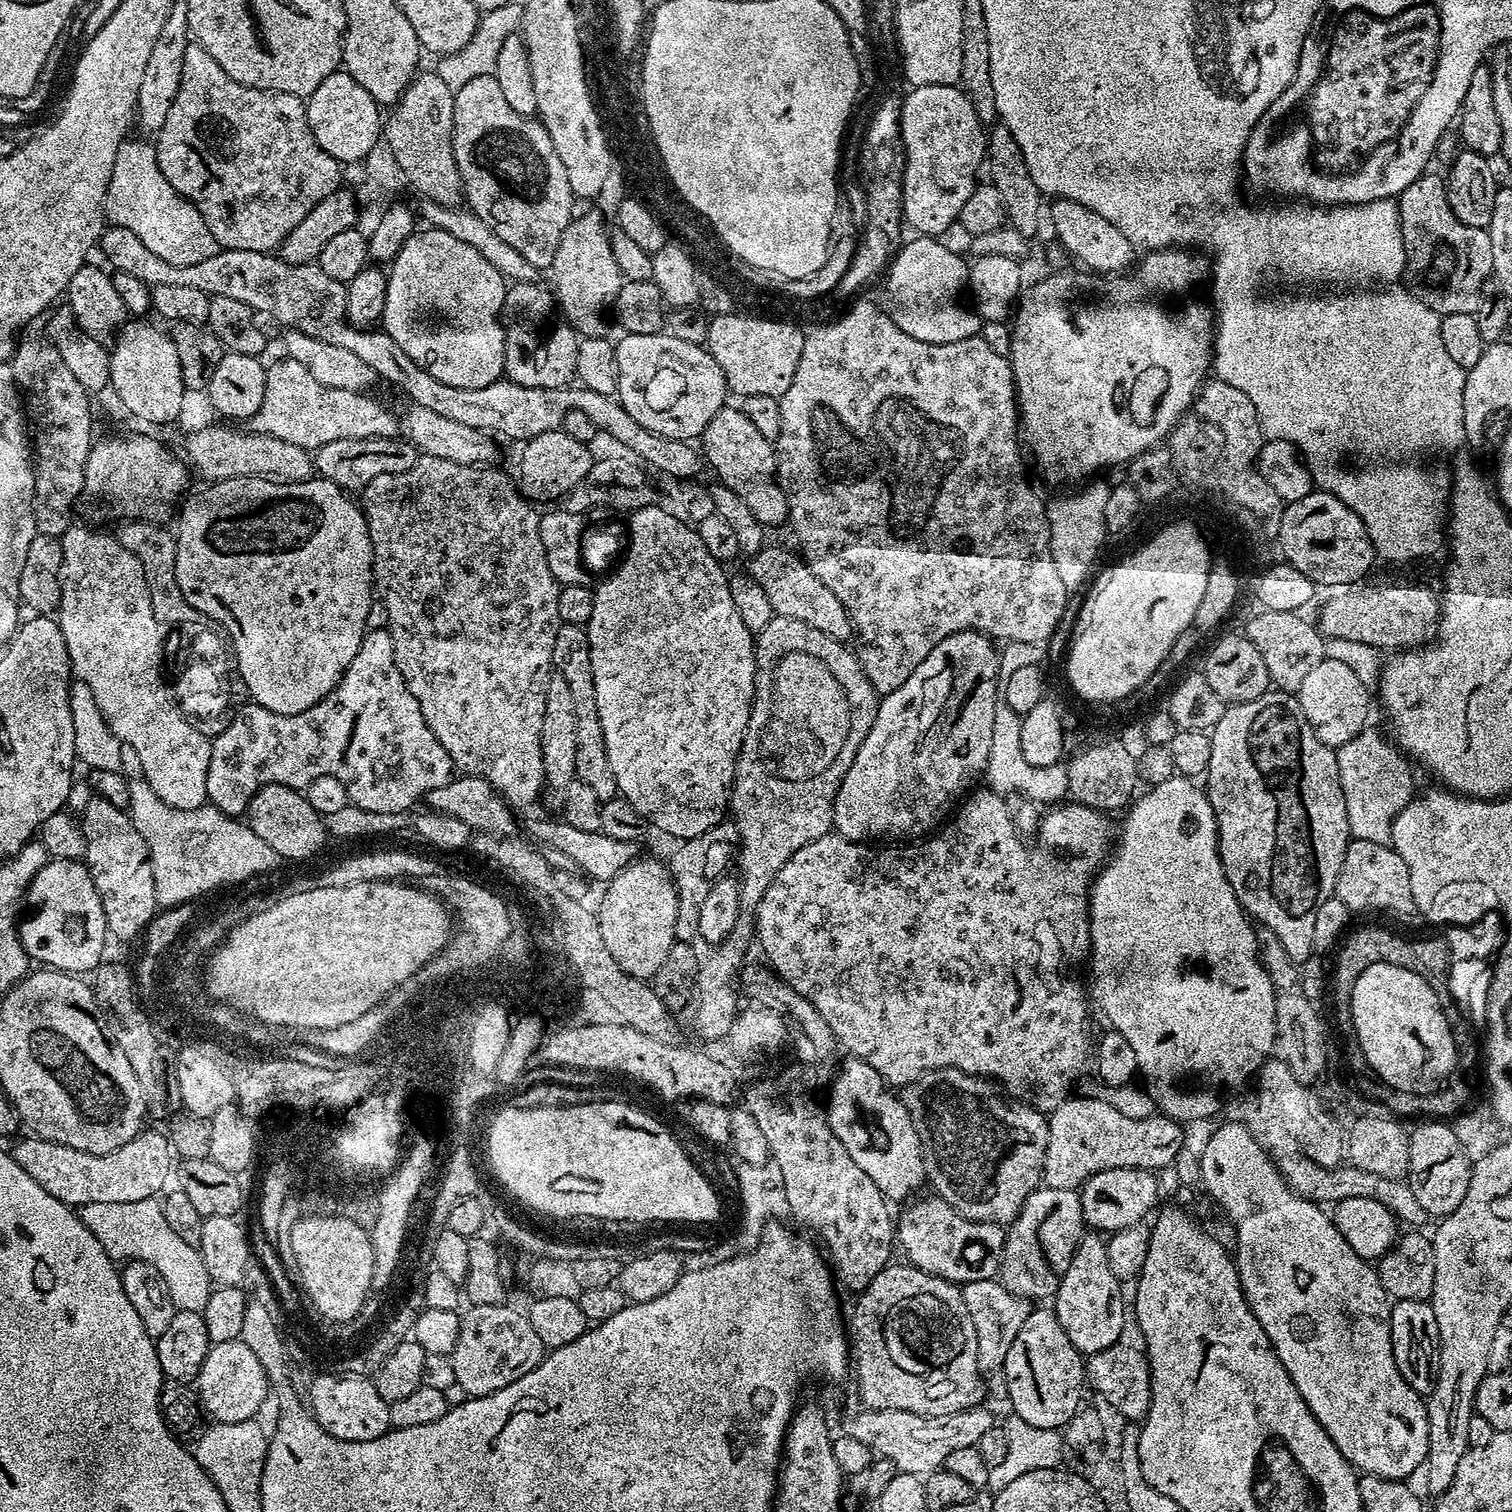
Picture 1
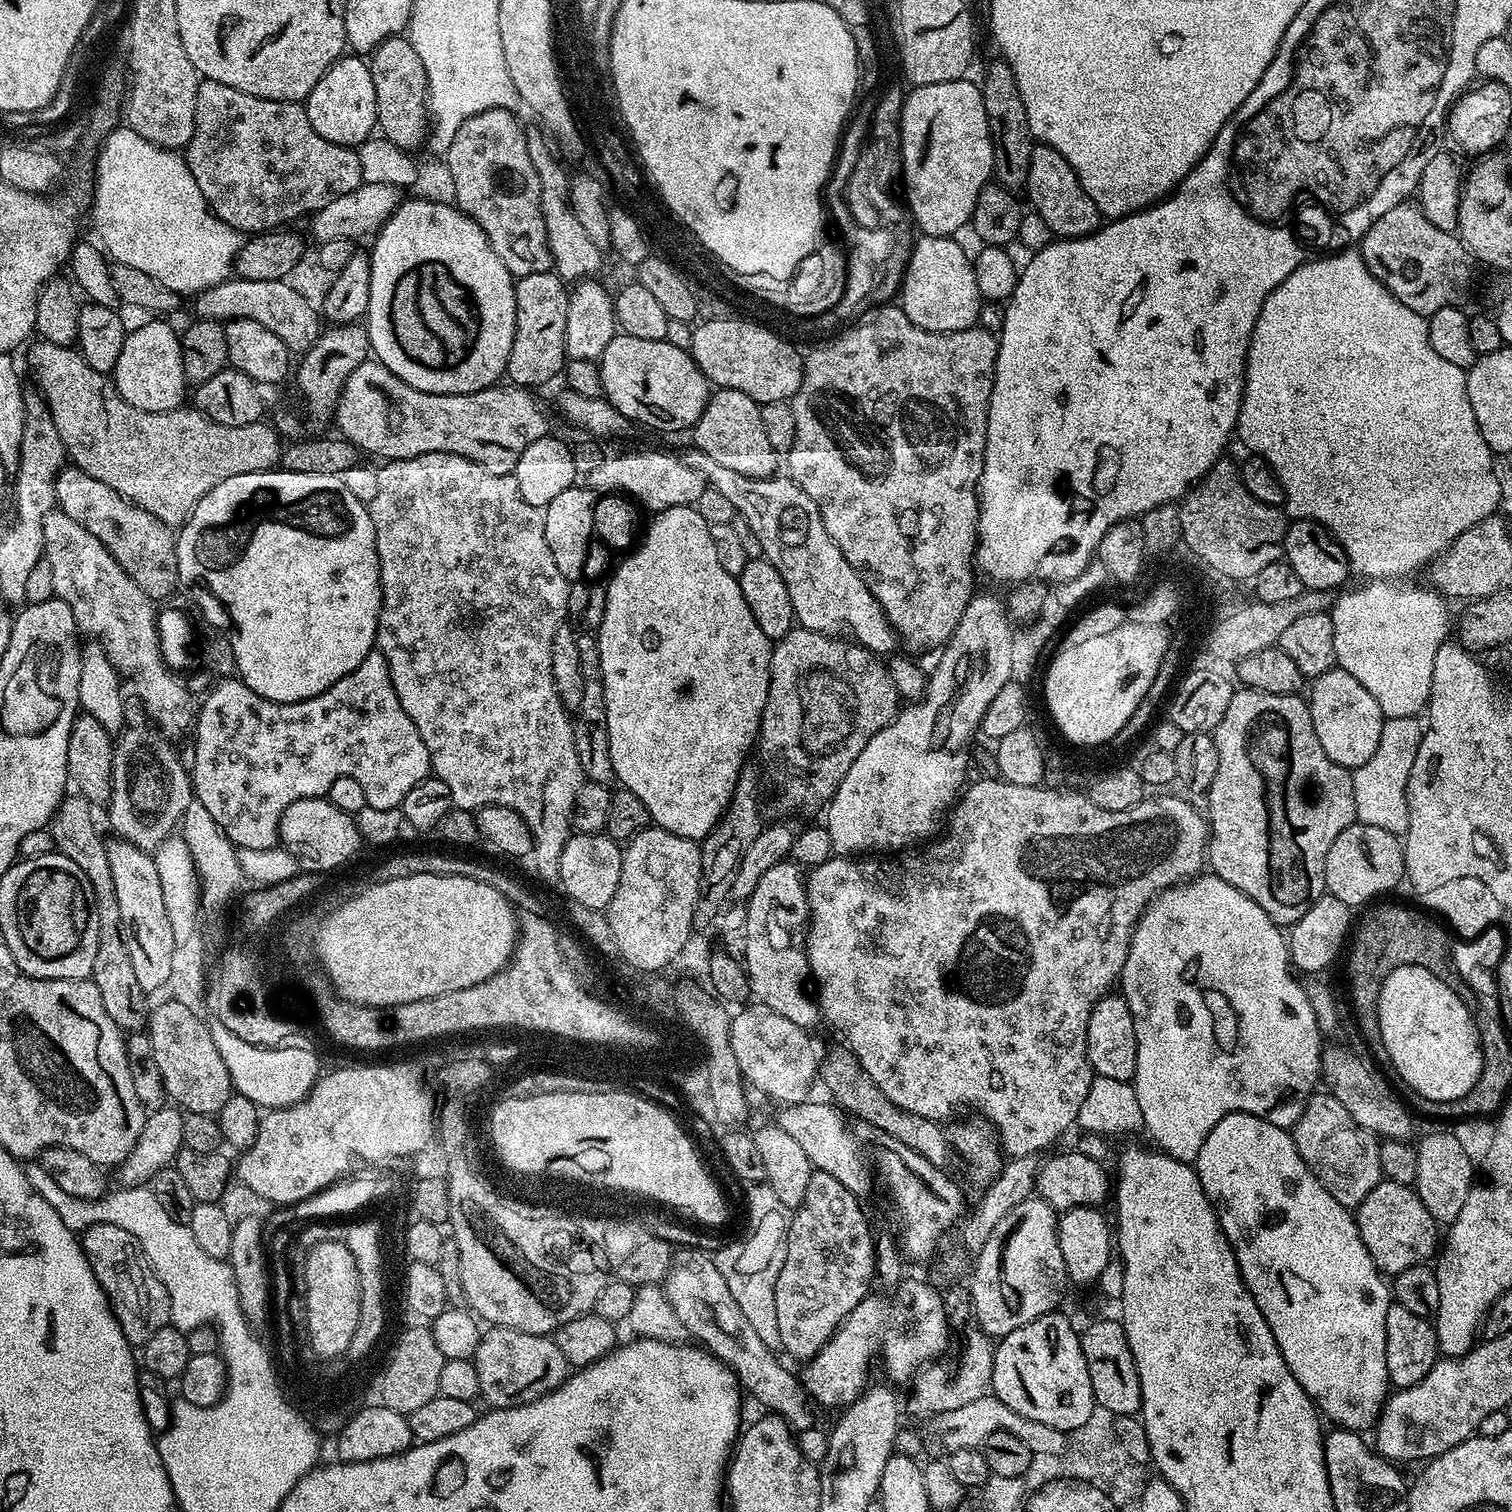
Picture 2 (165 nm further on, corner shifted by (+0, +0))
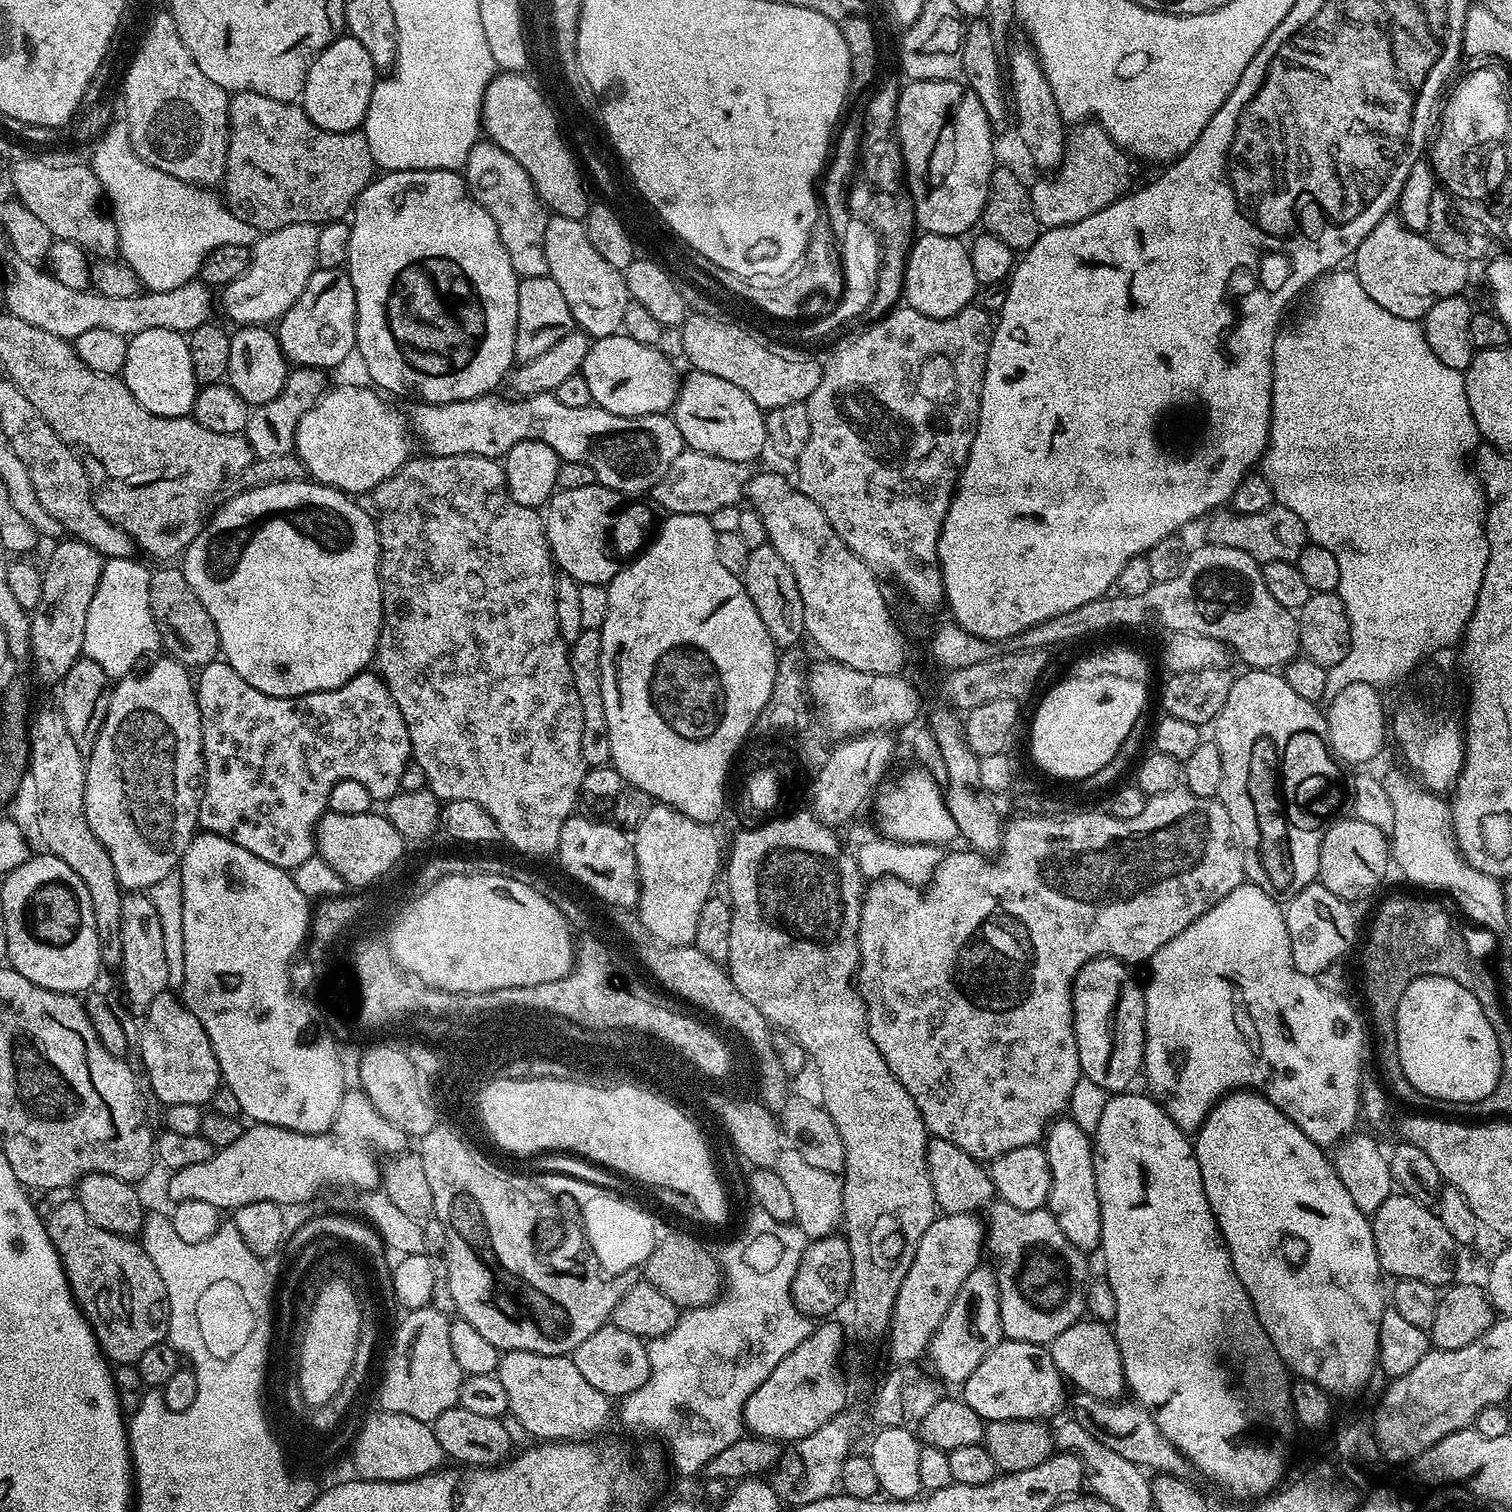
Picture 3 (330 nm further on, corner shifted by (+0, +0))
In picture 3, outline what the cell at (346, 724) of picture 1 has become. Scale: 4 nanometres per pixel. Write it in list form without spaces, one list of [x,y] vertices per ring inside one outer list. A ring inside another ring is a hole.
[[[217,658],[206,667],[199,669],[194,683],[202,722],[202,746],[204,747],[204,796],[200,800],[198,817],[199,827],[203,831],[213,832],[222,838],[230,838],[230,842],[242,846],[242,850],[250,850],[250,854],[258,854],[258,858],[262,858],[274,866],[291,870],[302,866],[302,862],[306,862],[311,856],[317,855],[316,823],[328,811],[328,799],[330,790],[334,790],[334,782],[339,780],[362,782],[366,786],[366,790],[370,790],[373,801],[376,802],[389,800],[395,792],[401,791],[402,772],[406,770],[408,762],[412,760],[410,734],[406,730],[402,710],[398,710],[398,702],[394,702],[384,677],[375,671],[359,672],[354,678],[350,678],[350,682],[346,682],[334,690],[311,692],[305,696],[271,696],[262,694],[262,690],[254,690],[254,686],[250,686],[250,682],[246,682],[246,678],[239,676],[223,659]]]

